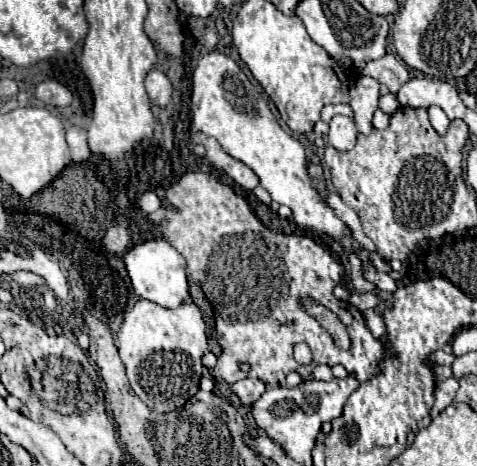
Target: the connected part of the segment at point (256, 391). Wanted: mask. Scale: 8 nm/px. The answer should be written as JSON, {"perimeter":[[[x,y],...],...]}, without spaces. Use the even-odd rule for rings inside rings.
{"perimeter":[[[242,379],[232,385],[232,391],[244,405],[252,405],[264,393],[264,389],[266,385],[260,379]]]}

